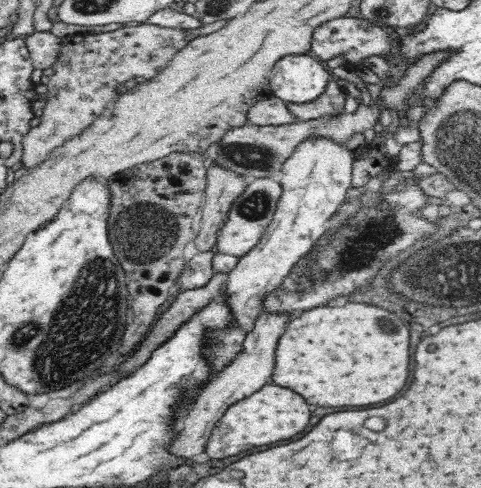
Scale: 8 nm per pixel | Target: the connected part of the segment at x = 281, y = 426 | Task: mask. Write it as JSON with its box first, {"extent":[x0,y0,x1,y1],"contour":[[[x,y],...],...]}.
{"extent":[205,384,310,460],"contour":[[[266,384],[258,392],[250,394],[248,398],[236,402],[226,410],[226,414],[218,420],[216,428],[212,430],[212,436],[209,436],[210,440],[205,450],[210,454],[210,458],[222,460],[226,456],[236,456],[240,452],[246,452],[254,446],[266,446],[280,440],[288,440],[300,434],[308,426],[308,422],[310,422],[310,408],[300,394],[282,386]]]}

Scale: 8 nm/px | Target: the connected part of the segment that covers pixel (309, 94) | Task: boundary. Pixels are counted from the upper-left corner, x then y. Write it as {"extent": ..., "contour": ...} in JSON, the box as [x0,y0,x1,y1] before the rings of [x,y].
{"extent":[269,54,330,104],"contour":[[[291,54],[280,58],[269,76],[273,96],[302,104],[325,91],[330,74],[312,54]]]}

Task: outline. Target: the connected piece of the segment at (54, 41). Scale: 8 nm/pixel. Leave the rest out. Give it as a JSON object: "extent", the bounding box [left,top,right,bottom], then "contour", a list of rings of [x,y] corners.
{"extent":[23,32,61,70],"contour":[[[35,32],[32,35],[24,36],[23,39],[34,68],[46,70],[57,61],[61,45],[60,37],[50,32]]]}

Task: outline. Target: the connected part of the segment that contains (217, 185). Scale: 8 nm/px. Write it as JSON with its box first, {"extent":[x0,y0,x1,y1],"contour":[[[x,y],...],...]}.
{"extent":[193,163,244,252],"contour":[[[212,163],[207,169],[206,202],[200,218],[198,236],[193,238],[200,252],[208,252],[216,242],[220,225],[227,219],[228,211],[242,194],[244,176]]]}

